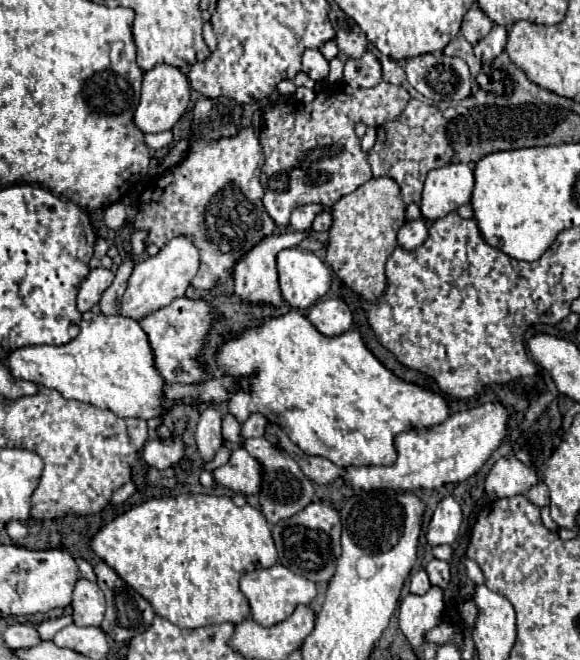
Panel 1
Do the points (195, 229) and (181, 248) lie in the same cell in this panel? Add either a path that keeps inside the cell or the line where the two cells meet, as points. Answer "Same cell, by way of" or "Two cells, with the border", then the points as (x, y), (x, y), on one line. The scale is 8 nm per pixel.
Two cells, with the border (161, 249), (177, 236), (185, 235), (191, 239), (191, 242), (197, 247), (200, 254), (199, 271), (193, 278), (191, 285)

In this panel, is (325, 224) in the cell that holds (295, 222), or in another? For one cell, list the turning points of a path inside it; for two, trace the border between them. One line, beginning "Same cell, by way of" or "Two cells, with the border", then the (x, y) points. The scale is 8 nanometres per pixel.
Two cells, with the border (312, 229), (313, 220), (317, 217), (317, 214), (319, 214), (319, 212), (321, 212), (321, 210), (324, 210), (325, 208)

